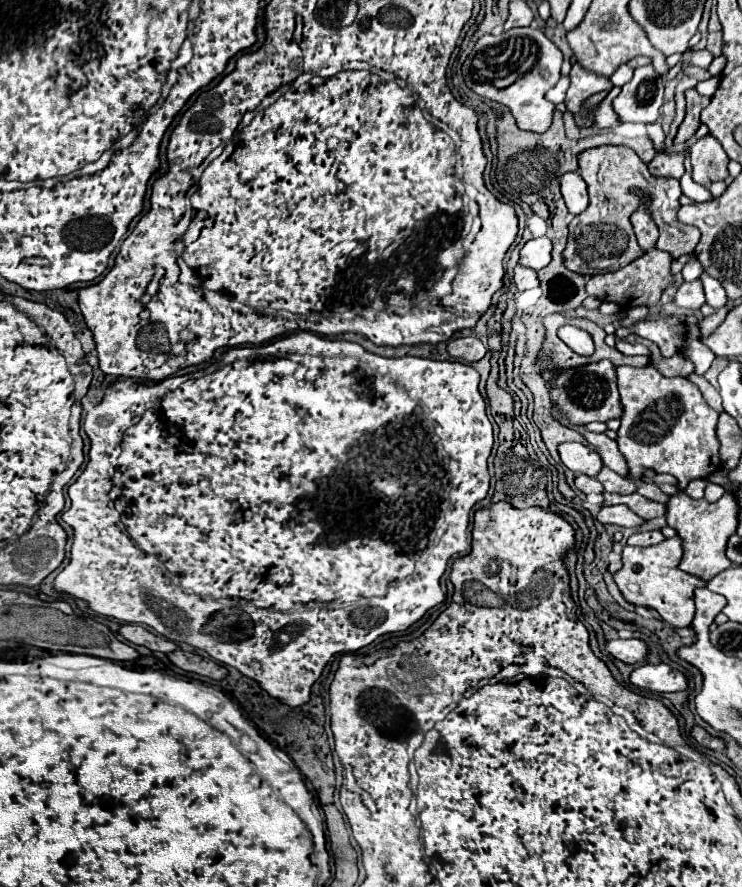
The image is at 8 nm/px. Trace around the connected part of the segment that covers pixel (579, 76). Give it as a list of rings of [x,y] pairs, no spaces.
[[[573,64],[569,78],[571,78],[571,84],[567,88],[565,106],[567,106],[567,110],[571,110],[575,114],[577,126],[593,126],[591,114],[587,114],[587,118],[579,118],[579,108],[587,96],[597,94],[597,92],[609,92],[613,88],[613,84],[609,78],[599,78],[595,74],[587,74],[577,64]]]

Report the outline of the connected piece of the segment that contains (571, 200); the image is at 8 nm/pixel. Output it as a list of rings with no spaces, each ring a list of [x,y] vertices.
[[[567,172],[561,176],[561,194],[565,198],[567,210],[571,216],[577,216],[587,210],[587,186],[585,180],[577,172]]]

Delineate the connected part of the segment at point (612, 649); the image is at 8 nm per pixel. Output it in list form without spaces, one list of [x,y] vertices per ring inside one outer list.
[[[629,638],[629,640],[611,640],[607,642],[607,650],[613,658],[625,662],[625,664],[637,664],[647,660],[649,648],[643,640],[639,638]]]

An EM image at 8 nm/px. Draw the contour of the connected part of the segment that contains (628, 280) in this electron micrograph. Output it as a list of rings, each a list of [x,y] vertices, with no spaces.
[[[637,210],[633,216],[631,216],[631,224],[635,230],[641,230],[641,234],[637,232],[637,238],[639,238],[639,246],[643,250],[643,254],[639,258],[635,258],[631,264],[623,266],[621,270],[617,272],[605,272],[605,274],[597,274],[597,276],[589,276],[587,278],[587,294],[589,296],[595,296],[599,298],[601,302],[615,302],[623,308],[635,308],[635,306],[655,306],[659,304],[659,298],[663,294],[665,288],[673,286],[673,274],[671,274],[671,254],[667,252],[661,252],[655,242],[659,238],[659,230],[655,226],[655,222],[651,220],[651,216],[645,212],[645,210]]]

